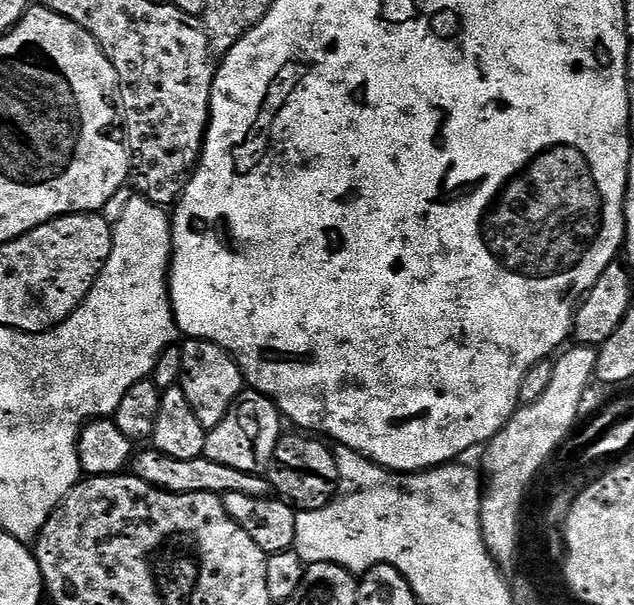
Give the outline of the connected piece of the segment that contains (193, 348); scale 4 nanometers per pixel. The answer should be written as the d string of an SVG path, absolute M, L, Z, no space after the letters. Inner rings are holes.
M185 338L183 342L179 344L182 369L178 385L186 393L186 401L190 401L194 417L198 417L198 421L202 421L206 429L214 428L220 424L222 417L226 417L241 391L245 390L244 375L240 372L236 360L218 345L205 339Z

